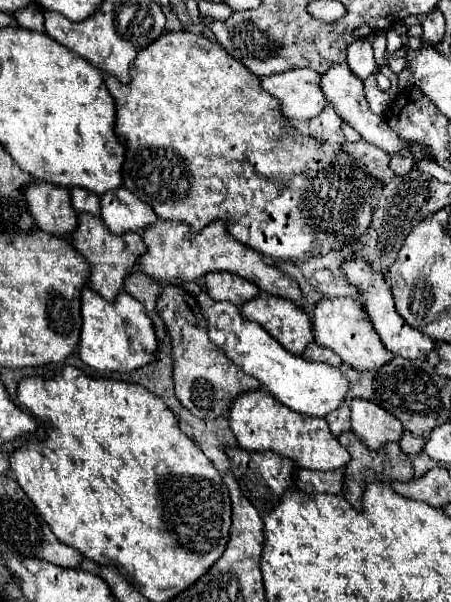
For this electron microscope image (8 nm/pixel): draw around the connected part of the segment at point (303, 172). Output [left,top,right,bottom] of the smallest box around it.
[107,31,377,261]

